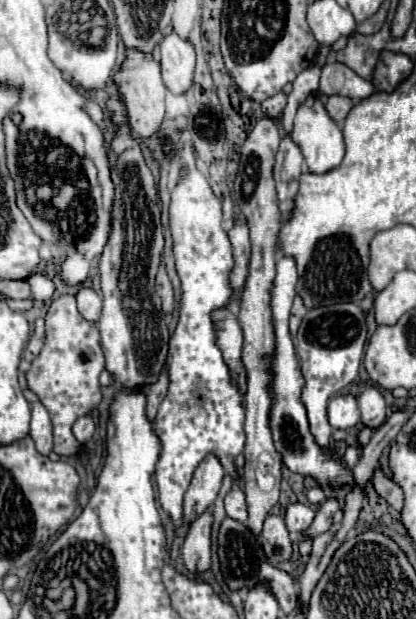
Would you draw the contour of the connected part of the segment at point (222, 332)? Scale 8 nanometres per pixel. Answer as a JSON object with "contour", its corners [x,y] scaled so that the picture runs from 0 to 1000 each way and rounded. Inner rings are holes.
{"contour":[[[524,498],[505,507],[514,517],[514,540],[524,549],[524,562],[534,578],[553,595],[563,595],[563,607],[572,607],[572,627],[582,627],[582,640],[591,633],[591,595],[582,595],[582,530],[572,530],[572,514],[553,498]]]}

